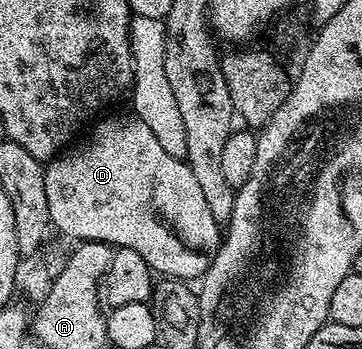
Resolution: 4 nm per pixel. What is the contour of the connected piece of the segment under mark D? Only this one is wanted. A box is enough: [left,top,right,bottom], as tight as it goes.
[44,113,222,278]

